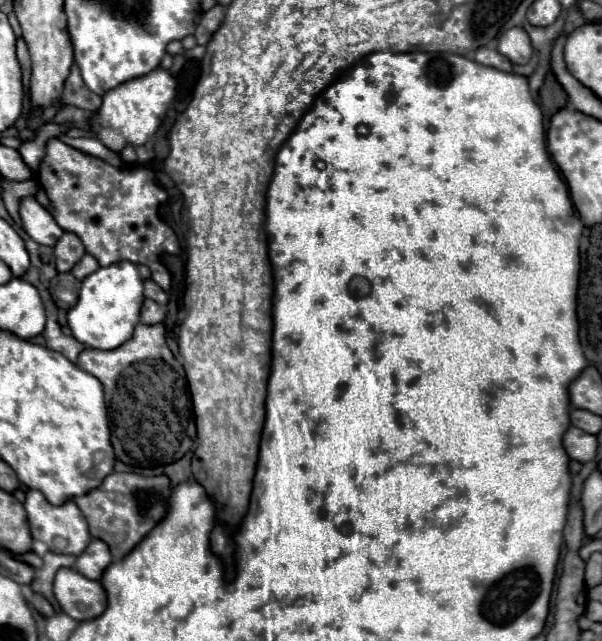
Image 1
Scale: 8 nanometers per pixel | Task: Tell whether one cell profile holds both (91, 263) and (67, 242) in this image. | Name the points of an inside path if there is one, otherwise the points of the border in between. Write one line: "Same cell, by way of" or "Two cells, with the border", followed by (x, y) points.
Two cells, with the border (71, 273), (71, 270), (75, 267), (75, 264), (78, 264), (79, 260), (82, 260), (83, 256), (85, 256), (86, 253)

